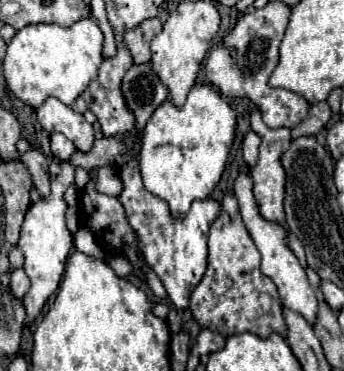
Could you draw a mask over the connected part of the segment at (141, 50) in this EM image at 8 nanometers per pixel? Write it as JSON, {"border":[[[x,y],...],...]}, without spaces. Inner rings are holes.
{"border":[[[148,19],[142,25],[134,27],[124,35],[124,41],[128,43],[128,49],[132,51],[134,63],[148,63],[150,61],[150,41],[162,31],[160,19]]]}

